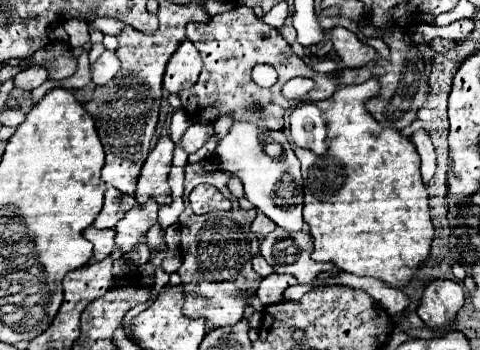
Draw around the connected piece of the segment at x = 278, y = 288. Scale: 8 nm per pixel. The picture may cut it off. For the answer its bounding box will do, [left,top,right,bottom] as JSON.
[257,272,299,306]

